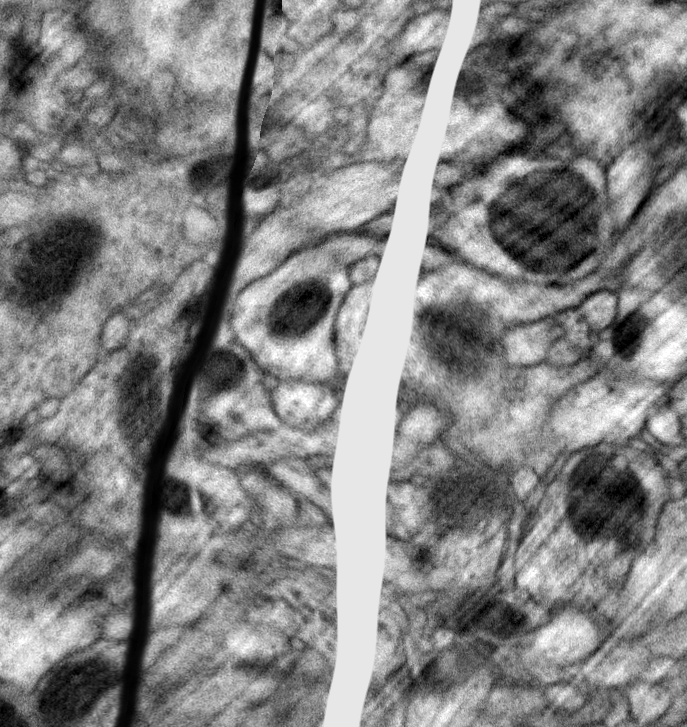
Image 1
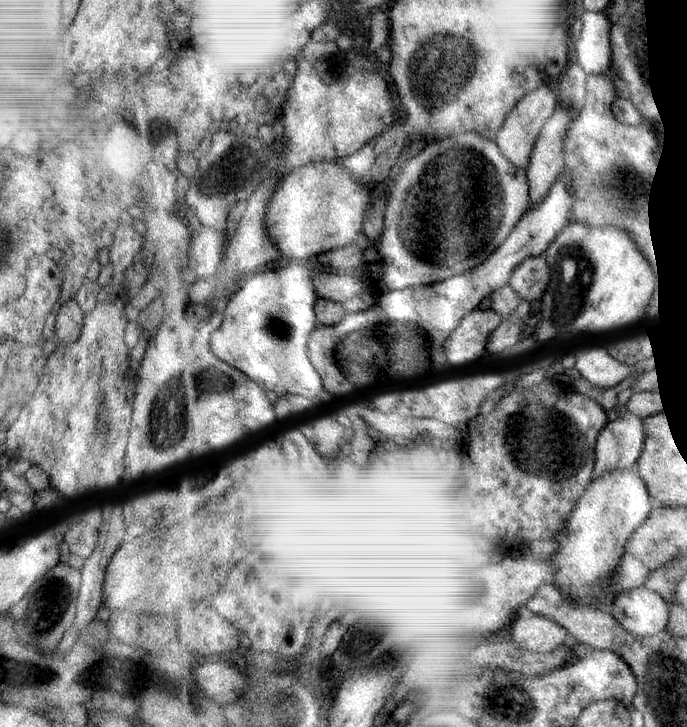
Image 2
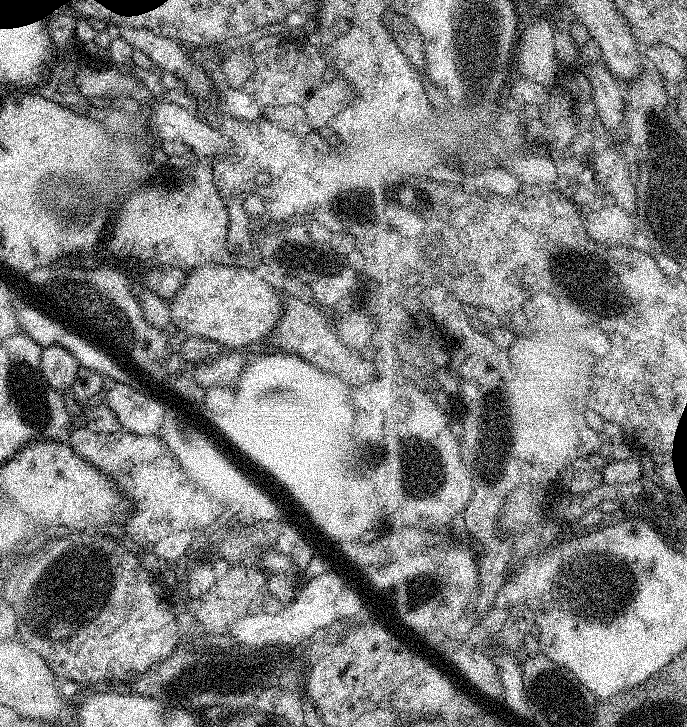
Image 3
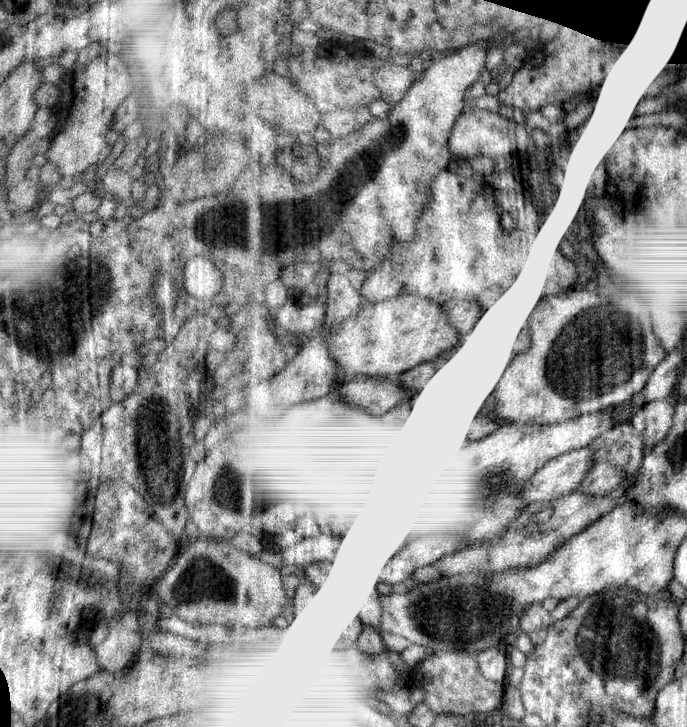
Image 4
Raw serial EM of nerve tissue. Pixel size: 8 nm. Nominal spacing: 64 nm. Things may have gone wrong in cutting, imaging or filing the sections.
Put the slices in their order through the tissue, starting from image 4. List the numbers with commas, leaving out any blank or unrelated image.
4, 1, 3, 2

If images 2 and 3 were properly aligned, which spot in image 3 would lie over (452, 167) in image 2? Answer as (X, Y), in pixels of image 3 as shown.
(64, 296)

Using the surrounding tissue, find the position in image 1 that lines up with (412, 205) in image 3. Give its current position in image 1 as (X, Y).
(215, 179)

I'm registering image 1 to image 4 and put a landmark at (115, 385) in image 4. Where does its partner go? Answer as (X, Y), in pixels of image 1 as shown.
(103, 340)

